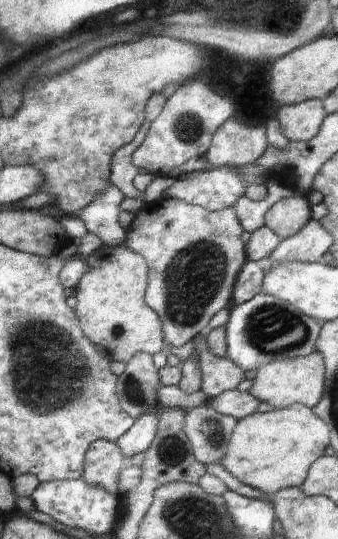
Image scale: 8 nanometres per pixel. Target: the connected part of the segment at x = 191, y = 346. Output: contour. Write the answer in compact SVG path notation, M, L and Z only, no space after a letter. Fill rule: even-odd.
M206 334L200 340L186 343L183 347L167 348L165 353L173 352L181 361L185 361L192 353L198 356L198 364L202 375L202 390L209 399L215 399L224 391L237 389L245 379L244 371L226 357L214 356L206 346Z

